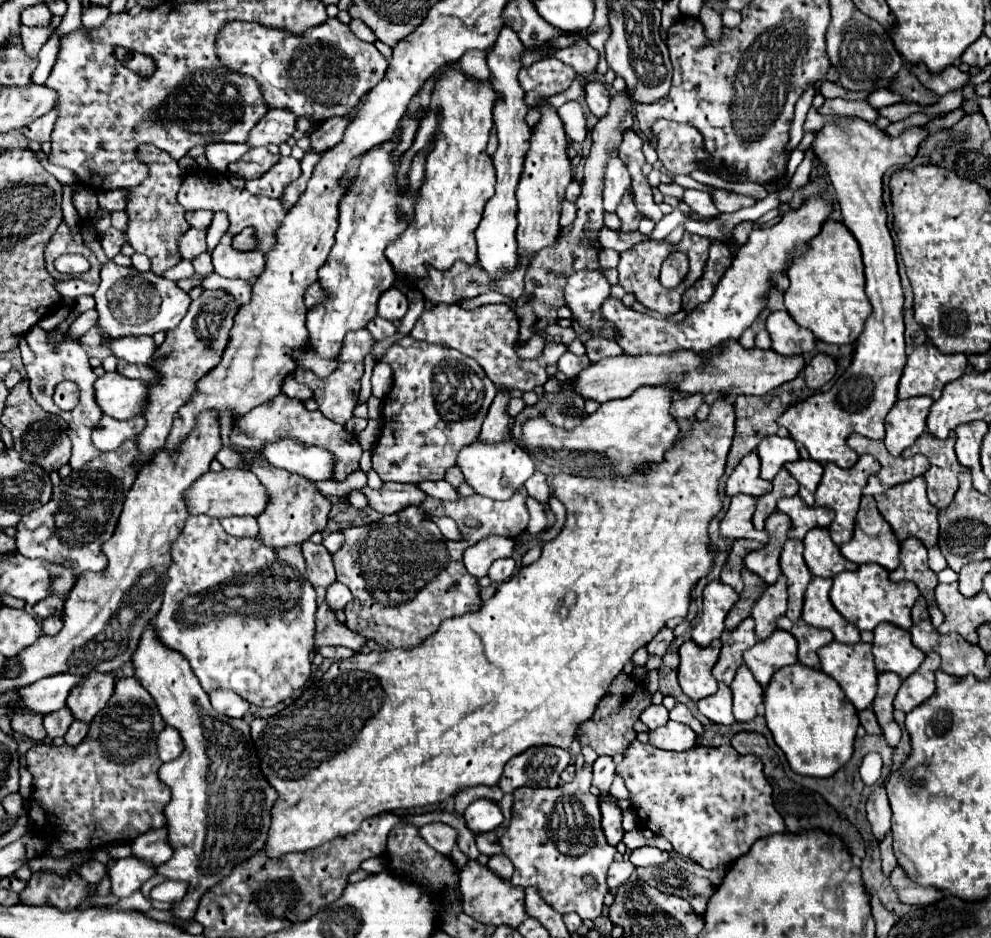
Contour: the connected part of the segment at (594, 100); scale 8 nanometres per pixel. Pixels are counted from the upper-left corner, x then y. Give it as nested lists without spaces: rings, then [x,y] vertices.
[[[589,82],[585,86],[585,100],[591,108],[591,112],[597,116],[597,118],[603,118],[607,114],[607,108],[611,104],[611,92],[609,88],[605,88],[605,84],[601,82]]]

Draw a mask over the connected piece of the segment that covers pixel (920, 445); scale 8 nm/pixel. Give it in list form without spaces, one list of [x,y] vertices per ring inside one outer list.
[[[925,432],[915,440],[913,446],[909,446],[901,454],[903,458],[923,454],[931,462],[931,468],[925,472],[925,482],[929,502],[937,508],[947,508],[953,502],[953,494],[959,486],[957,474],[965,470],[955,456],[953,444],[955,444],[955,432],[951,432],[951,436],[945,440],[939,440],[929,432]]]

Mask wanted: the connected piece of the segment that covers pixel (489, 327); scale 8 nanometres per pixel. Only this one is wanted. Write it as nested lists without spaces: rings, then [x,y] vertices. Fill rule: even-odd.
[[[437,304],[419,316],[419,320],[415,322],[415,326],[411,330],[411,336],[415,340],[455,348],[455,350],[471,356],[473,360],[477,360],[483,366],[487,376],[491,376],[491,380],[497,386],[505,384],[509,388],[529,392],[537,386],[545,384],[548,380],[546,366],[557,364],[559,358],[567,352],[567,348],[557,342],[547,342],[540,357],[519,358],[513,350],[513,344],[517,342],[517,334],[519,334],[517,316],[505,304],[487,304],[487,306],[479,306],[475,310],[463,310],[457,304]]]

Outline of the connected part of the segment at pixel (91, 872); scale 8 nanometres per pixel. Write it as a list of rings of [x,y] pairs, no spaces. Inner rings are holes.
[[[91,858],[87,864],[83,864],[83,866],[79,868],[79,872],[81,872],[79,876],[85,878],[89,884],[99,884],[99,880],[107,876],[105,864],[101,864],[101,862],[95,860],[95,858]]]

